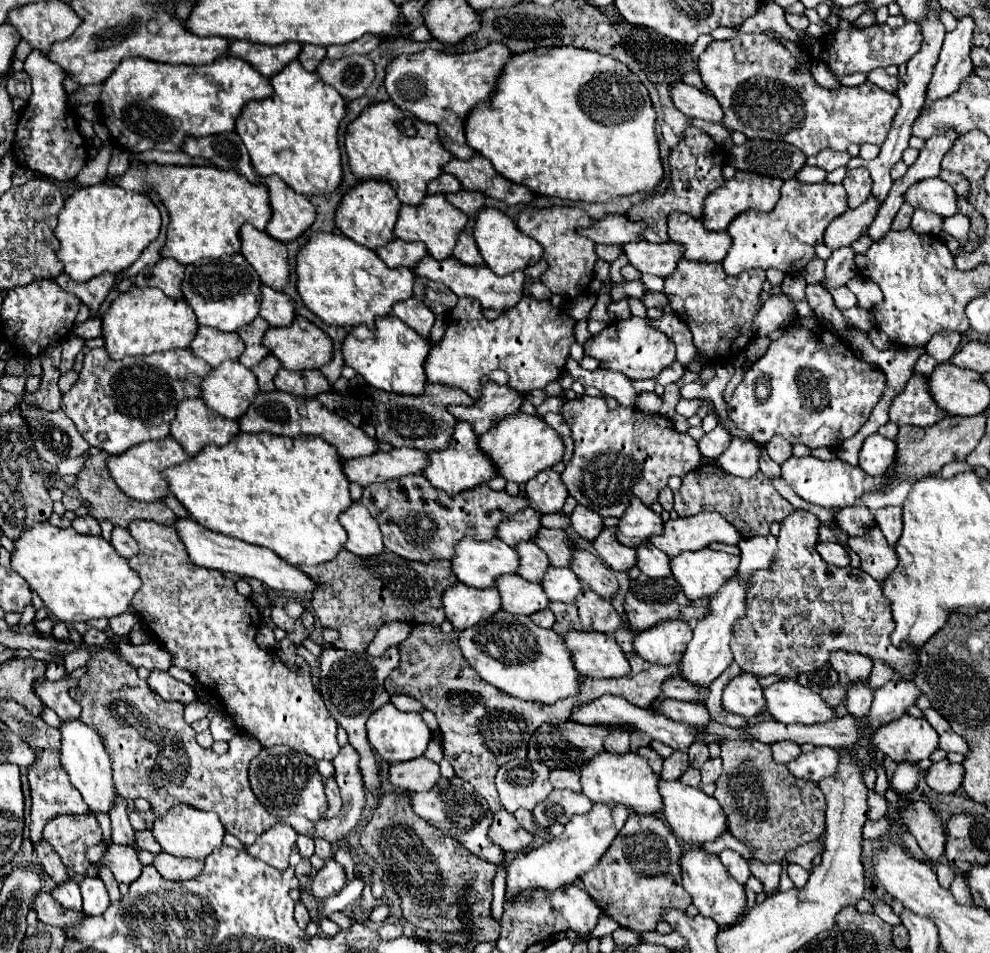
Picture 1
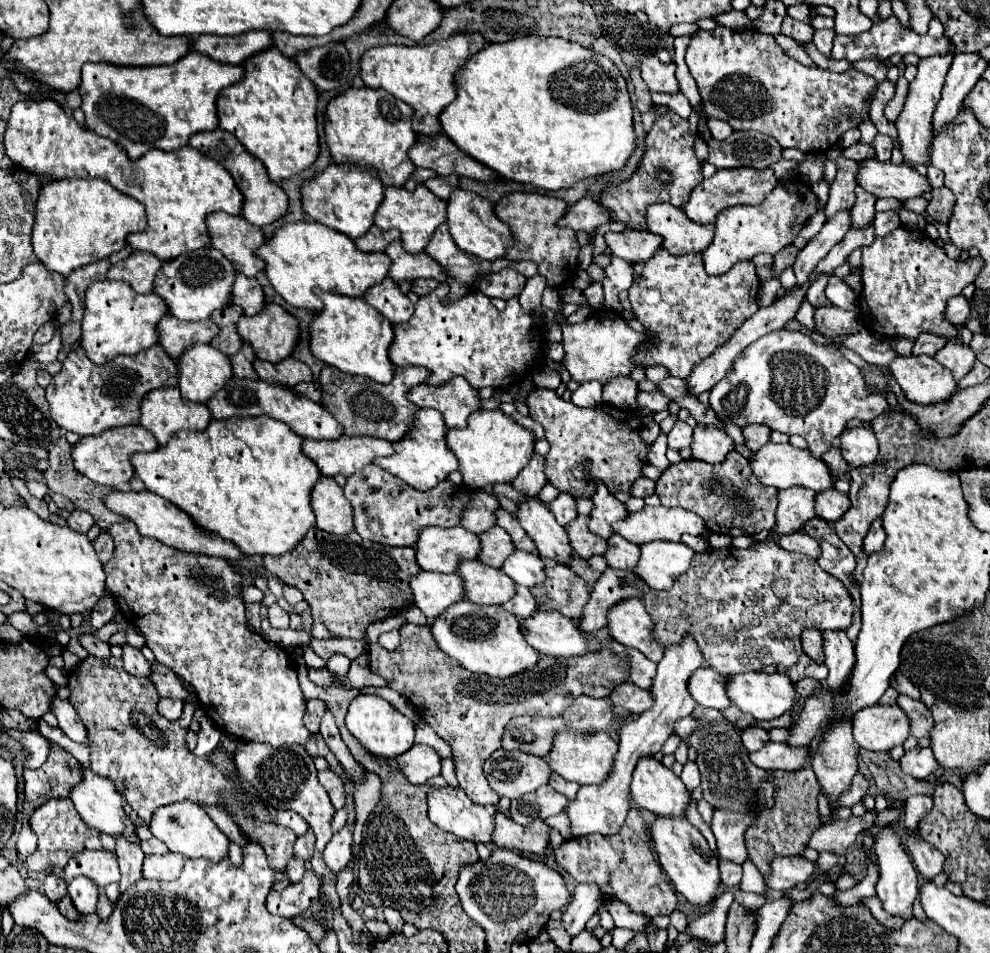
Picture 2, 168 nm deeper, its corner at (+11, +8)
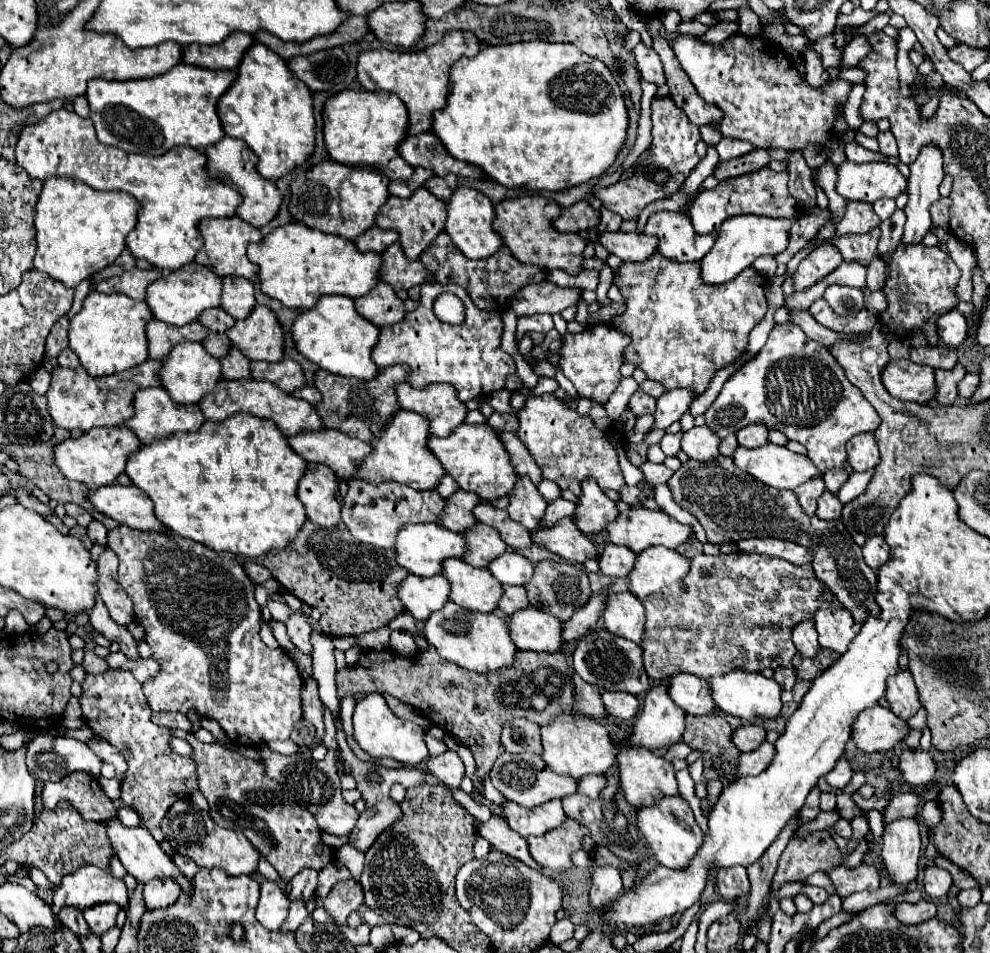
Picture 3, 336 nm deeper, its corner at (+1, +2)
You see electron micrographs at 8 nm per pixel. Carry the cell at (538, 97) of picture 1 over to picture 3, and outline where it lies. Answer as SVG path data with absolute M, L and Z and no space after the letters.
M531 40L531 42L517 42L517 44L483 46L483 50L477 56L459 58L449 72L447 104L445 104L445 108L441 108L433 114L431 132L443 142L443 146L449 150L449 154L453 158L479 166L491 180L499 182L505 188L529 188L529 190L555 192L555 190L567 190L581 182L597 178L615 162L615 156L617 156L619 148L623 146L625 132L627 132L627 108L625 108L625 100L621 96L621 88L617 86L617 80L605 68L603 62L583 54L573 44L551 44L551 42L543 42L543 40Z

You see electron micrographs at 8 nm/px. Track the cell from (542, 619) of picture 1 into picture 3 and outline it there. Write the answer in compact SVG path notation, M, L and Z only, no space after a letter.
M505 586L497 608L503 614L513 614L513 612L525 608L525 606L529 606L529 602L525 598L525 588L523 586Z

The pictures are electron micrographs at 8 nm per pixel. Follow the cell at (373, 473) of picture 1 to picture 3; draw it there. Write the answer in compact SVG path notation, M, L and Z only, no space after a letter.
M333 428L303 430L295 436L287 436L287 442L301 458L329 466L343 480L349 480L361 464L361 458L371 452L367 442L349 438Z

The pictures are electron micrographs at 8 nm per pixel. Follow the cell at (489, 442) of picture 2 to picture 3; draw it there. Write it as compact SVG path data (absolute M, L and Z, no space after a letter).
M459 424L445 438L429 438L427 446L441 462L445 474L449 474L459 488L475 492L483 502L507 496L515 486L517 474L513 466L509 466L509 458L505 458L505 450L501 450L501 442L497 442L497 434L493 434L489 424Z

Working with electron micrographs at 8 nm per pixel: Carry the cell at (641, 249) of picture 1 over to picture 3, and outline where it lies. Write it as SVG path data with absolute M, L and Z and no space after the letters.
M603 232L599 242L607 252L615 254L623 262L643 262L657 248L657 238L643 232Z

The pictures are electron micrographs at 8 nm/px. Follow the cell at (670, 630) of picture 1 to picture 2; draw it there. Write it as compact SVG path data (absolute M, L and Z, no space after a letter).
M639 598L623 600L609 612L607 630L611 638L627 648L635 648L643 652L653 662L659 662L665 648L653 636L653 628L655 628L655 622L651 614L645 610L643 600Z

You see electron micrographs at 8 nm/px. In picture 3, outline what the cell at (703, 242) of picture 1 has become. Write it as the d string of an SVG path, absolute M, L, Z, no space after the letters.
M655 212L655 214L651 214L643 232L649 236L657 236L659 238L657 252L669 260L675 260L675 262L697 262L697 260L701 260L711 250L715 238L717 238L713 232L711 234L695 232L689 216L681 214L681 212Z

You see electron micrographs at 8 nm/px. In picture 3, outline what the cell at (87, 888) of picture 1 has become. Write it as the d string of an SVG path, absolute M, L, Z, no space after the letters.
M103 902L101 906L93 906L83 912L83 916L89 924L89 930L97 936L105 934L109 928L115 926L117 914L119 914L119 906L115 902Z

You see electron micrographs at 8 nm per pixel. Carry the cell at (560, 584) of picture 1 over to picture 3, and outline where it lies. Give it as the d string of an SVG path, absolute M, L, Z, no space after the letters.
M515 550L503 552L501 556L493 558L489 562L487 570L501 584L511 584L511 586L523 586L533 576L533 564L525 556L517 554Z

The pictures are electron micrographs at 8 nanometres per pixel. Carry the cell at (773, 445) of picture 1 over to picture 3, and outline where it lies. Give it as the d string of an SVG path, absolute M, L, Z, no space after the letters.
M751 424L751 426L745 426L737 432L737 442L745 448L757 448L757 446L763 446L763 442L767 442L767 426L761 426L761 424Z

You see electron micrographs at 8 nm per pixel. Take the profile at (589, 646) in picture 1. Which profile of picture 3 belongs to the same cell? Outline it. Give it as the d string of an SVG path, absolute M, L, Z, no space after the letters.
M533 606L505 616L511 640L521 650L559 652L561 650L561 622Z

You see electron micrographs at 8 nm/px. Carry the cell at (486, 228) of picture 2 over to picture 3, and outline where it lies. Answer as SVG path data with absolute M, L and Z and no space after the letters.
M455 188L449 202L447 202L447 222L445 222L445 232L451 236L451 242L471 260L481 260L481 258L489 258L491 254L495 254L499 250L501 236L497 232L493 232L491 222L495 218L495 210L493 210L493 202L483 196L481 192L473 190L473 188Z

